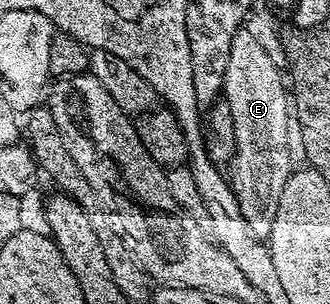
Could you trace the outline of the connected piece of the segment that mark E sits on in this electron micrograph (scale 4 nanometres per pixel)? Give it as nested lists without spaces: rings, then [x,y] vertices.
[[[237,30],[231,40],[231,56],[227,56],[225,69],[224,101],[231,108],[231,120],[235,120],[235,152],[231,163],[231,185],[239,202],[239,212],[247,222],[250,232],[260,240],[268,239],[275,224],[275,212],[279,212],[279,196],[283,196],[283,184],[287,184],[291,173],[291,155],[287,136],[287,112],[291,108],[291,94],[287,82],[281,79],[282,67],[263,52],[251,32]]]

